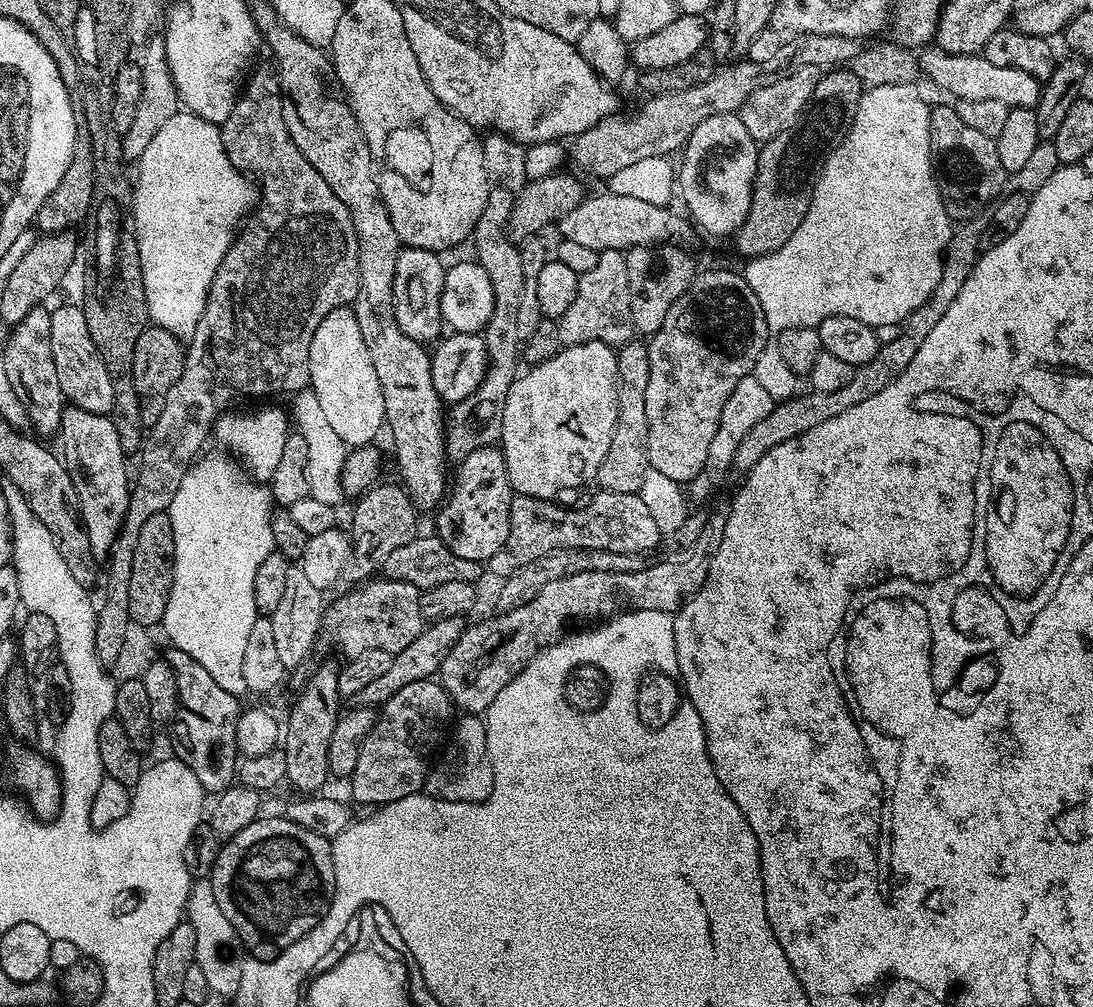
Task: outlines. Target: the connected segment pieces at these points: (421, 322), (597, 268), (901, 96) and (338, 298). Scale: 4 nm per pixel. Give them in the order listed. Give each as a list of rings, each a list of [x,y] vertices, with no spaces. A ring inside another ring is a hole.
[[[401,247],[398,254],[398,262],[394,266],[394,286],[392,287],[392,313],[398,322],[398,326],[410,338],[421,342],[436,342],[441,339],[442,321],[440,318],[440,295],[442,294],[442,286],[444,285],[444,274],[446,264],[440,261],[441,257],[430,250],[422,250],[421,248]]]
[[[618,248],[600,252],[598,262],[590,270],[580,273],[578,294],[566,314],[558,321],[558,335],[565,346],[582,342],[602,342],[614,349],[633,339],[634,329],[630,314],[630,278],[626,278],[626,258]]]
[[[915,83],[882,85],[877,88],[868,88],[860,98],[860,105],[854,114],[854,122],[848,131],[848,137],[839,141],[828,153],[828,161],[824,163],[824,169],[815,186],[812,187],[812,201],[810,210],[806,210],[806,218],[802,218],[802,226],[790,234],[790,238],[778,250],[774,250],[765,256],[753,256],[742,268],[742,275],[754,290],[758,302],[762,306],[762,314],[768,323],[769,333],[775,334],[787,328],[816,328],[822,321],[831,316],[845,316],[846,318],[858,318],[858,322],[866,322],[874,329],[883,330],[893,324],[899,326],[904,319],[938,286],[942,278],[942,266],[944,265],[944,248],[954,231],[954,221],[948,215],[946,206],[940,197],[940,191],[936,185],[936,176],[932,173],[932,155],[930,154],[930,104],[920,97]]]
[[[268,67],[260,68],[256,73],[254,72],[247,77],[240,95],[237,96],[234,110],[230,110],[230,118],[226,118],[226,122],[219,125],[219,129],[224,149],[232,159],[233,164],[245,173],[253,174],[252,172],[257,172],[260,175],[260,184],[258,180],[258,203],[241,223],[238,235],[232,241],[226,258],[222,258],[222,262],[214,274],[214,282],[208,291],[206,310],[202,312],[202,318],[198,322],[198,326],[186,344],[186,348],[192,351],[192,356],[196,356],[196,360],[200,360],[200,364],[196,364],[196,368],[200,368],[200,372],[204,372],[204,368],[208,368],[208,364],[212,364],[212,368],[216,368],[216,372],[220,372],[220,368],[224,368],[224,372],[228,372],[228,368],[236,368],[236,372],[232,372],[232,376],[224,376],[224,372],[220,372],[220,376],[216,376],[216,372],[212,372],[212,376],[204,376],[204,380],[228,380],[228,384],[236,384],[236,388],[244,388],[244,398],[276,396],[279,392],[295,394],[303,392],[309,387],[310,370],[308,369],[308,359],[310,358],[310,342],[314,338],[314,330],[318,330],[318,322],[322,322],[322,318],[326,318],[326,314],[330,314],[339,308],[355,305],[358,282],[360,281],[358,238],[354,234],[354,222],[352,221],[350,210],[344,205],[342,198],[338,198],[338,194],[334,194],[334,190],[330,190],[327,182],[312,169],[310,162],[306,162],[302,150],[298,150],[298,146],[294,146],[294,142],[286,130],[286,122],[282,118],[280,79],[277,78],[275,71]]]

